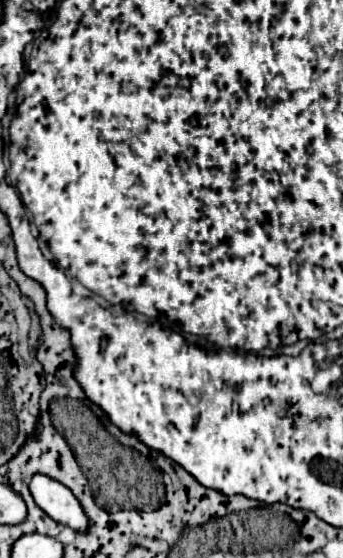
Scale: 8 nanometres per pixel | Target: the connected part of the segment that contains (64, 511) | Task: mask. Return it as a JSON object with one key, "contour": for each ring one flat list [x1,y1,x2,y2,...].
{"contour":[[37,474,33,476,29,490,37,502,37,506,49,514,55,522,65,524,77,532,87,532,89,530,89,518,85,516,81,502,75,498,75,494,63,486,61,482]]}

